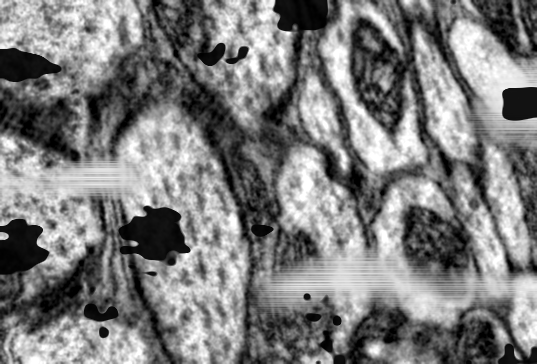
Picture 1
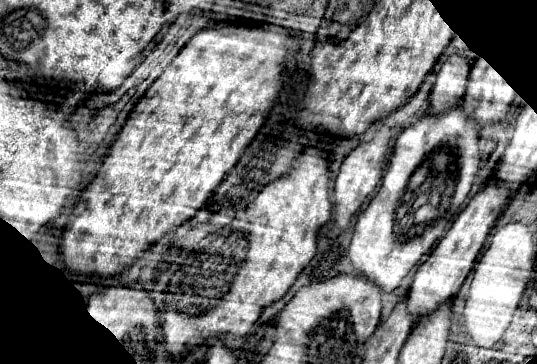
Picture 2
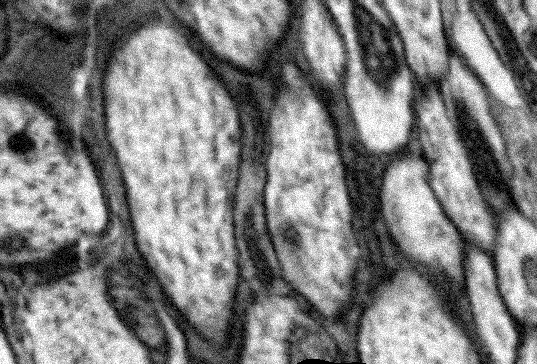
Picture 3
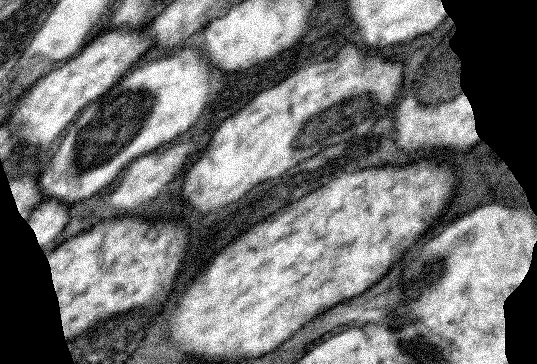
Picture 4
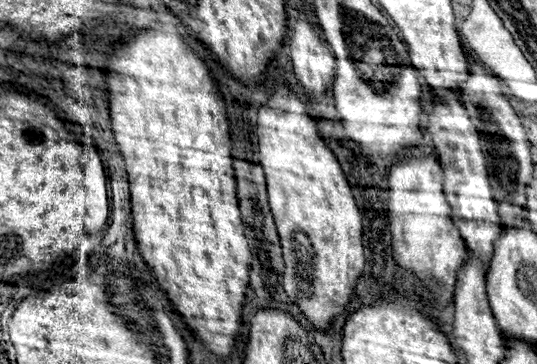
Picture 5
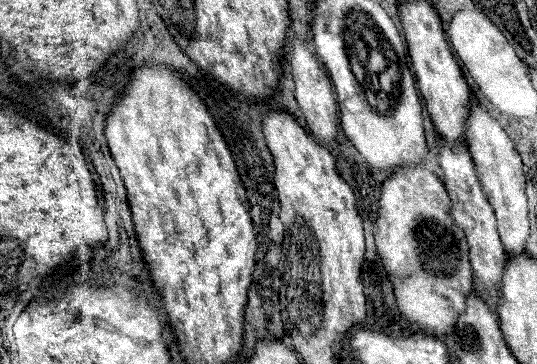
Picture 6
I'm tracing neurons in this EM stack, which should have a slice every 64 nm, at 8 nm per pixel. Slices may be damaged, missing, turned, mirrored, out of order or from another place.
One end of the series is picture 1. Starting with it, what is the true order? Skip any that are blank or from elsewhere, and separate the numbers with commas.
1, 2, 6, 4, 5, 3

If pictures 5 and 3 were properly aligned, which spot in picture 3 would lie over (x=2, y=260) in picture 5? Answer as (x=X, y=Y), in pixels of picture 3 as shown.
(x=6, y=255)

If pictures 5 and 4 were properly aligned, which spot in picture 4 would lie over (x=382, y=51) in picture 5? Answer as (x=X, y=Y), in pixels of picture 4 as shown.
(x=104, y=121)

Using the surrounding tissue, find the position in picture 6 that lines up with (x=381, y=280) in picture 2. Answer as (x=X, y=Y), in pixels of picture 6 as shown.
(x=412, y=158)

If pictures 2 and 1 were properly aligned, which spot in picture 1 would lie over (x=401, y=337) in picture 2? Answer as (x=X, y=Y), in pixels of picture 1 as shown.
(x=473, y=184)

